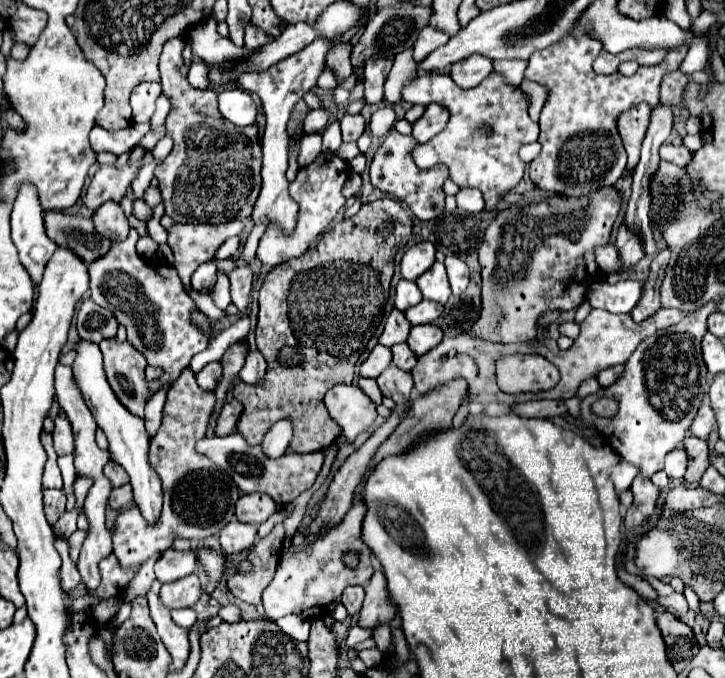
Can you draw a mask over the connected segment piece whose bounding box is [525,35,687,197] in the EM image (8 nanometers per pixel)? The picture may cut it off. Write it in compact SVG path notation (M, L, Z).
M567 35L567 39L561 39L555 47L535 51L529 59L525 79L549 85L551 89L539 119L539 143L543 149L531 161L531 179L543 191L581 197L615 185L627 167L627 153L617 131L619 115L639 103L655 107L659 103L661 77L667 71L679 69L679 63L687 53L685 45L671 49L663 63L655 67L639 67L635 75L623 77L619 73L597 75L593 71L593 59L601 49L597 39Z

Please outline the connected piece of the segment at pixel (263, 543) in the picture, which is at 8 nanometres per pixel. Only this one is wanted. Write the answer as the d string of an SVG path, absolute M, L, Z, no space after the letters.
M277 525L265 539L259 539L247 555L247 561L253 565L251 573L233 573L227 579L227 587L237 599L251 605L261 603L261 593L271 583L277 571L279 555L283 551L283 539L285 529L283 525Z

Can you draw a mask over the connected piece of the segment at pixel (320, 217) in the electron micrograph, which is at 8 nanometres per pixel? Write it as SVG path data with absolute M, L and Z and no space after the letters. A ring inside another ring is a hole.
M321 153L321 155L317 155L317 159L311 165L301 167L295 181L291 183L291 197L299 203L297 229L291 235L283 235L277 227L271 225L259 241L257 259L267 267L275 267L279 263L285 263L287 259L295 259L295 257L303 255L311 247L311 243L317 239L317 235L321 235L329 229L337 211L345 205L347 199L343 197L341 189L343 189L345 181L349 179L349 173L351 173L349 163L343 161L341 157L337 157L335 153Z

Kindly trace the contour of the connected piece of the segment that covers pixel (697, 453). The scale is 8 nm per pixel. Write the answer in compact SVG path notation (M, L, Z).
M687 435L683 441L683 447L687 451L687 473L685 473L685 481L687 483L697 483L701 479L701 475L705 473L705 469L709 467L709 449L707 443L695 435Z

